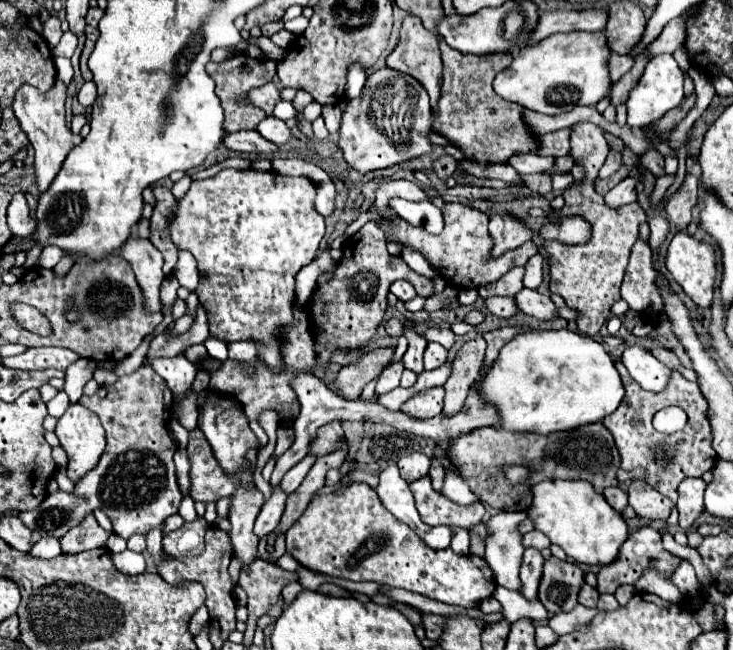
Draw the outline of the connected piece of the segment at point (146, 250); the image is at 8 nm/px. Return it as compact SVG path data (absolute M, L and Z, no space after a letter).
M131 235L125 245L119 247L119 255L127 259L133 267L133 273L143 289L145 307L147 311L161 311L159 301L159 287L163 277L163 257L161 253L151 245L149 239L143 239L139 235Z

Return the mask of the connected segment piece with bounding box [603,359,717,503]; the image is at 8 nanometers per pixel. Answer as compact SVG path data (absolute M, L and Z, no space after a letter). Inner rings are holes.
M619 359L615 361L615 367L623 379L625 397L621 405L603 419L603 425L611 431L615 439L615 445L621 455L621 469L631 471L635 467L645 467L647 469L645 481L675 503L677 485L687 477L701 477L705 471L711 471L717 459L715 449L711 449L711 425L707 425L707 401L703 401L699 385L687 381L679 371L671 373L667 389L663 389L663 393L651 393L641 389L639 383L633 381L633 377L627 373L625 365ZM667 405L681 407L689 417L685 429L673 435L657 433L651 425L653 413Z

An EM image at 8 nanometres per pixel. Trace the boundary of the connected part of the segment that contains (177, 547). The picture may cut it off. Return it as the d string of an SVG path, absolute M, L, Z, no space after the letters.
M197 517L191 523L183 523L183 527L167 533L163 537L163 549L171 557L185 557L185 555L199 555L203 551L203 537L207 531L207 521Z

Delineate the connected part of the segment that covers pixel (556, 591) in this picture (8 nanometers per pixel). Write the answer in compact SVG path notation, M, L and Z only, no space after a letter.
M551 557L545 561L539 601L549 613L571 611L577 605L577 593L585 585L585 573L573 561L561 561Z

